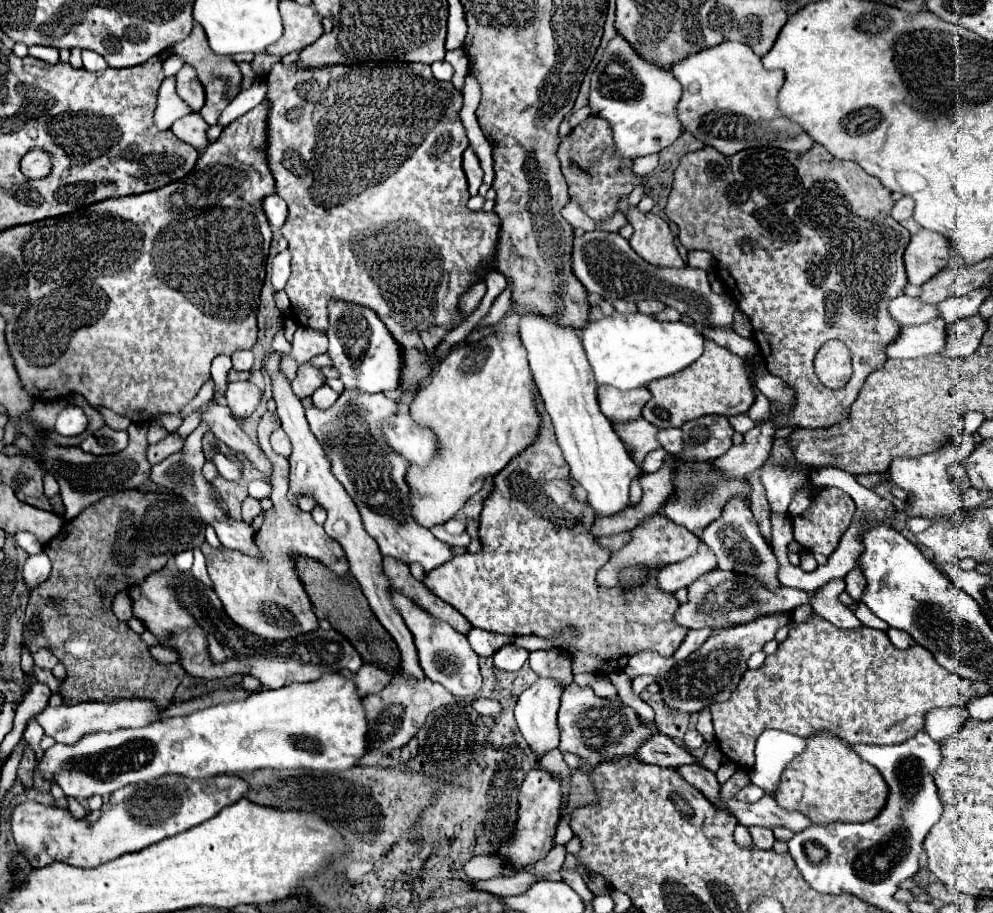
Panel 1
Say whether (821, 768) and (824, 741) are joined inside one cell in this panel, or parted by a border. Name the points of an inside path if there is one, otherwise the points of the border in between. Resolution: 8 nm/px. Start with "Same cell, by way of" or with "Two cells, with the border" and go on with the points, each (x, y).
Same cell, by way of (828, 752)

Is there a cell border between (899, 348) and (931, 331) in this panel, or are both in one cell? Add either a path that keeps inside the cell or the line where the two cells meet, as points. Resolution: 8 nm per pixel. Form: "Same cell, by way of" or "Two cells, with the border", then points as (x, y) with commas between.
Same cell, by way of (917, 342)

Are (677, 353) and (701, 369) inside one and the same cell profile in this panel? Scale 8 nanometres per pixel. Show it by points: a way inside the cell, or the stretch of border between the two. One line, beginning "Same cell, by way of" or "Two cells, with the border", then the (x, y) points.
Two cells, with the border (647, 387), (652, 380), (676, 375), (684, 370), (684, 368), (691, 366), (702, 356), (705, 339)

